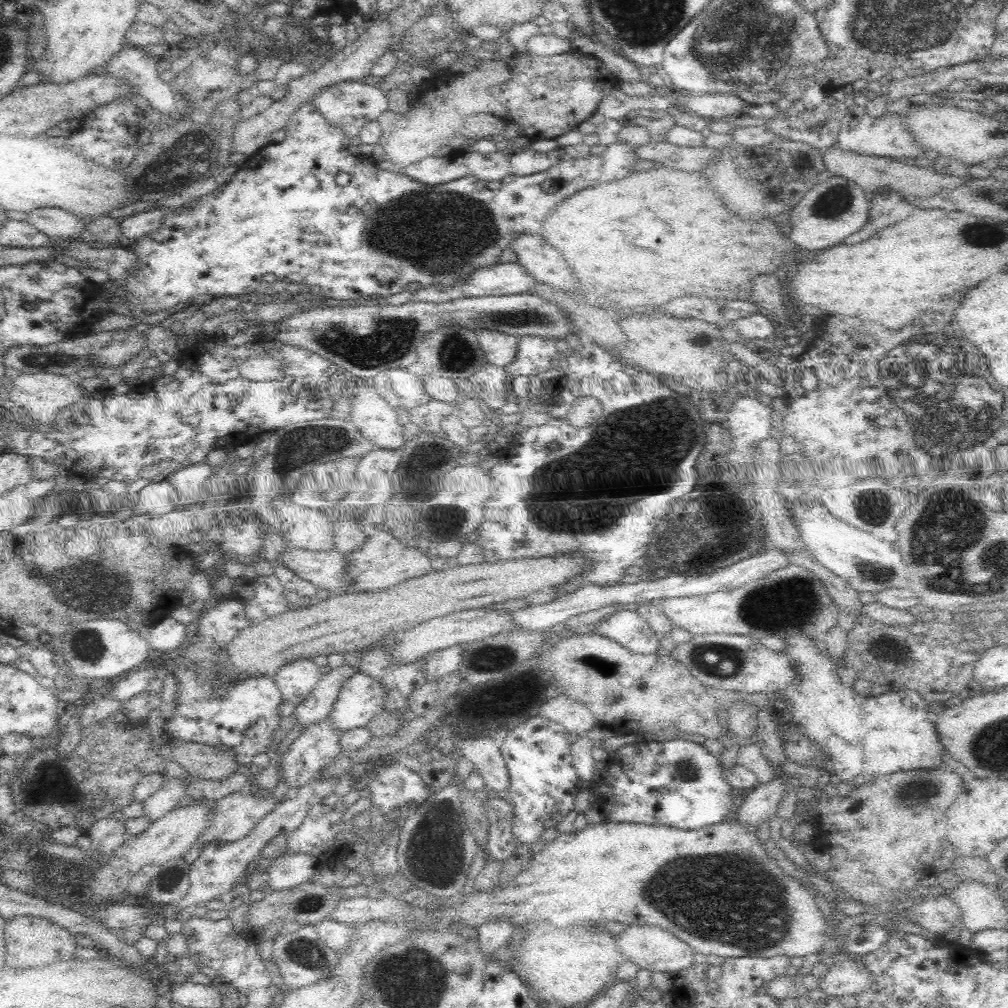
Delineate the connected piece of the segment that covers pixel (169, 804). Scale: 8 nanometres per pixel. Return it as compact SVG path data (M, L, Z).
M167 776L164 786L142 802L142 816L150 818L149 824L176 808L176 803L185 796L188 782Z

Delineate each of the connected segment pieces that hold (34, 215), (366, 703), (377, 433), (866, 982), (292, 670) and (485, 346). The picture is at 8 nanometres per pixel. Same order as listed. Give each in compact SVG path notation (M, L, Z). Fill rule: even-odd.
M60 208L32 210L28 214L26 222L49 237L79 239L85 236L86 221L76 218L74 214L60 210Z
M356 671L342 686L327 718L342 732L376 726L385 718L385 687L368 674Z
M360 380L356 384L349 420L378 449L403 448L404 428L398 423L395 408L378 396L372 382Z
M848 956L844 957L844 962L838 962L834 966L829 966L830 970L823 979L818 980L820 984L820 989L828 997L837 997L845 995L857 995L860 992L864 992L867 988L870 988L872 984L872 973L864 967L864 964L857 960L855 957L854 960L848 960Z
M299 659L284 666L274 677L283 701L301 704L320 681L320 668L311 659Z
M476 330L478 344L490 364L504 367L514 362L518 350L518 337L496 330Z

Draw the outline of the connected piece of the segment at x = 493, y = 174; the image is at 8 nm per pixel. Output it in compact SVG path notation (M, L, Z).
M467 151L462 158L466 162L470 175L476 176L479 180L496 182L505 178L509 173L508 158L498 152L484 156Z

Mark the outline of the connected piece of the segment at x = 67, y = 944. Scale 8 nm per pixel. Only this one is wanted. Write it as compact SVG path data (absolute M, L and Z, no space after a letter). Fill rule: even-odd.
M16 916L12 920L6 920L4 938L6 938L6 962L12 964L12 966L20 966L20 968L46 966L46 964L54 962L56 958L68 960L76 952L74 938L70 936L68 930L60 928L54 922L32 918L32 916ZM50 942L54 942L54 948L50 948ZM42 944L46 944L46 946L42 946Z

